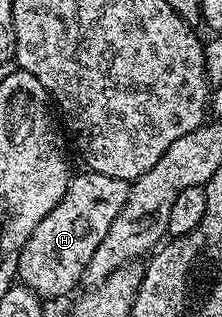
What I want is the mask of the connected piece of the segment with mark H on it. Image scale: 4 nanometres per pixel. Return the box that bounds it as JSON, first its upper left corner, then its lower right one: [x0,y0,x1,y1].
[18,172,129,300]

